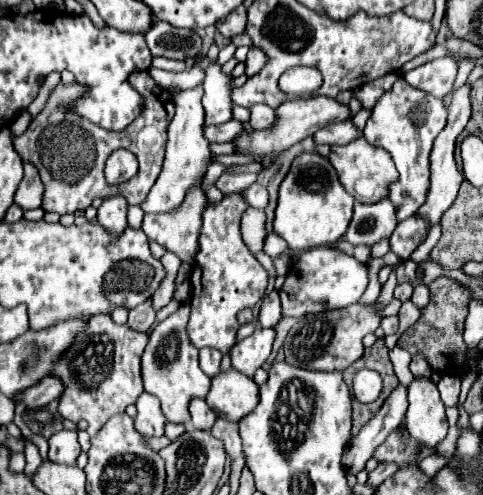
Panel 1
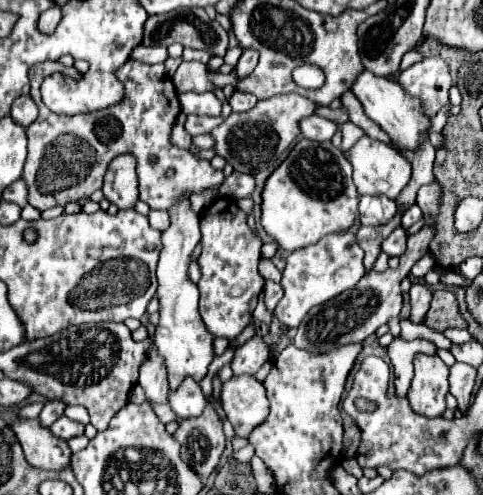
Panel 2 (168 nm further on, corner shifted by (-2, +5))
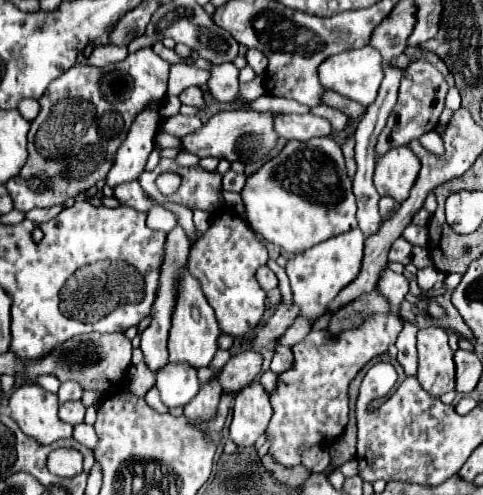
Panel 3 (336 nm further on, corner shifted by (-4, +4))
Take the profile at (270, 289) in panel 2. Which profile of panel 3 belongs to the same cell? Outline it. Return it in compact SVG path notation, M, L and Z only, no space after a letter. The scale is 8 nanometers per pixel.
M266 264L258 268L258 274L256 274L256 276L258 276L258 282L262 284L262 288L264 288L266 292L278 286L278 278L276 278L276 274L274 274Z

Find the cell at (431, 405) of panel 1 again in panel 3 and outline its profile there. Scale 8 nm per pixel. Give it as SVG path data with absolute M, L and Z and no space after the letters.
M430 326L418 330L418 380L432 396L454 390L454 352L448 346L448 334Z

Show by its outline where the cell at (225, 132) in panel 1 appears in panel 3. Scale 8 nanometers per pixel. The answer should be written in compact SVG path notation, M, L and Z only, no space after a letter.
M182 114L170 116L162 122L162 130L176 138L184 138L190 132L196 132L200 126L202 126L202 122L198 116L182 116Z

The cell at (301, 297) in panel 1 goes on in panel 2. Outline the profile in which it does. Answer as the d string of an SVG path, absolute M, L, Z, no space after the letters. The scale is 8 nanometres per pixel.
M352 231L326 235L326 239L320 239L310 247L294 251L286 261L286 269L282 271L284 297L274 309L274 315L290 329L296 329L312 307L334 299L342 291L348 291L362 279L362 275L368 273L366 267L362 265L362 257L364 253L358 247L356 235Z

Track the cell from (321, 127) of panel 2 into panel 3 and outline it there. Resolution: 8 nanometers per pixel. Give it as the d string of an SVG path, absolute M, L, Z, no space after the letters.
M278 114L274 120L274 128L280 138L286 138L286 140L296 138L300 142L306 142L316 136L330 136L330 132L332 132L332 126L328 120L312 116L312 114L304 114L304 116Z

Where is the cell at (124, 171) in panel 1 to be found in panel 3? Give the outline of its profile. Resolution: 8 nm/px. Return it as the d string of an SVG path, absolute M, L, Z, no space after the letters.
M160 102L148 104L148 108L144 108L144 112L136 116L124 144L116 152L112 170L108 172L106 184L110 188L122 182L132 182L144 172L148 156L154 150L158 120L160 120Z

